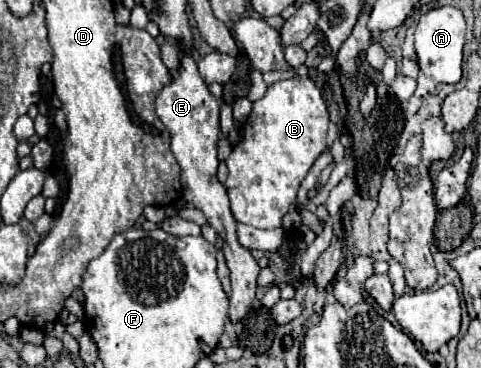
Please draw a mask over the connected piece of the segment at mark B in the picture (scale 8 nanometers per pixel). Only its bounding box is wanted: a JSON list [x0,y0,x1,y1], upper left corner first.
[224,76,328,228]

